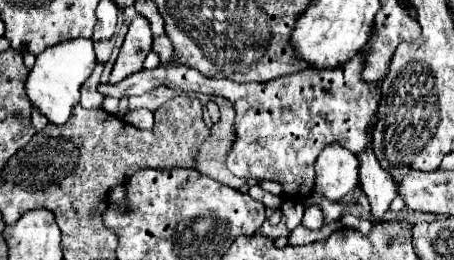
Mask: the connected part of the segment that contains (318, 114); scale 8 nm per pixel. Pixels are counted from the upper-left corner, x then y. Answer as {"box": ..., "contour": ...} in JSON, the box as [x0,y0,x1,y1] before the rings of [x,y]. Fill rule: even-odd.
{"box":[98,53,382,203],"contour":[[[358,53],[352,61],[334,71],[300,71],[266,83],[246,85],[230,79],[208,79],[192,67],[158,65],[154,69],[136,71],[116,85],[98,85],[98,93],[122,99],[144,95],[146,91],[166,85],[184,93],[200,91],[230,99],[236,109],[236,137],[226,155],[228,169],[242,179],[260,177],[276,181],[282,185],[286,201],[304,203],[314,189],[314,161],[326,145],[340,143],[354,155],[360,155],[372,143],[368,129],[372,127],[372,119],[382,99],[382,81],[366,83],[362,79],[364,57],[366,53]]]}

